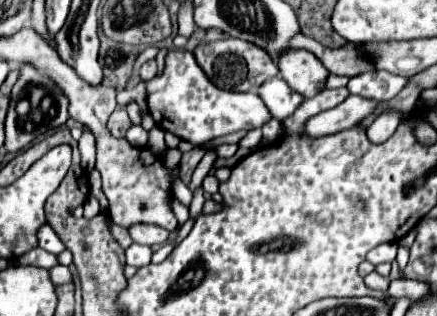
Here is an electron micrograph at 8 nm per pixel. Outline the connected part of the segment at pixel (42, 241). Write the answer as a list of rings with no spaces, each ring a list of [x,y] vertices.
[[[43,225],[41,227],[41,233],[37,235],[39,237],[39,247],[53,253],[53,255],[59,255],[61,251],[65,251],[65,245],[61,243],[61,239],[53,233],[53,229],[49,225]]]

